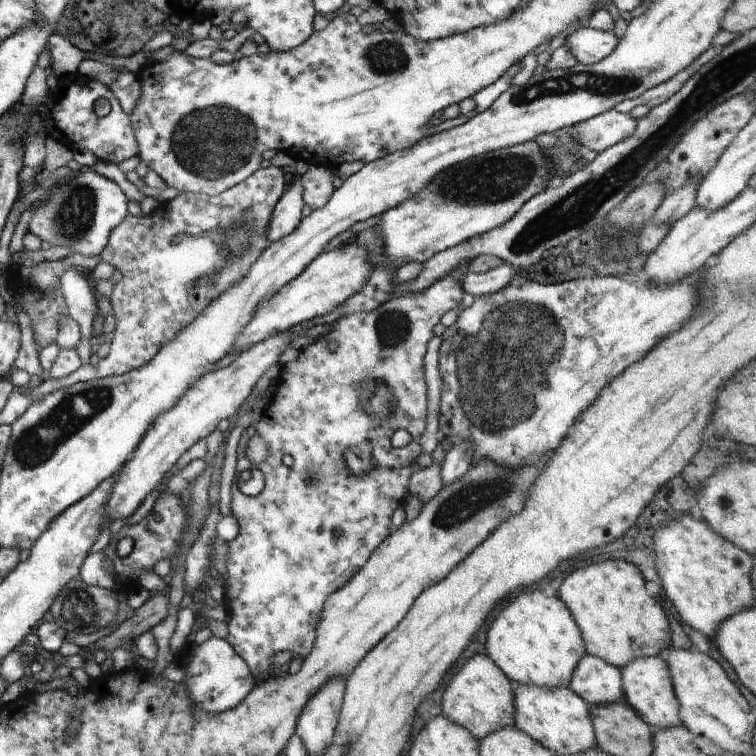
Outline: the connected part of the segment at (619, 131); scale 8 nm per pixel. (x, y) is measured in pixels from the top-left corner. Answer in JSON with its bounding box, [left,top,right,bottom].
[572,109,637,152]

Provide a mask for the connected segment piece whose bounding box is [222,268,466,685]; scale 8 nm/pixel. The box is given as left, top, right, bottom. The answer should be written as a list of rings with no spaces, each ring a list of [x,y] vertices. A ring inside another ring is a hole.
[[[464,269],[454,270],[452,274],[444,276],[442,280],[438,280],[434,286],[424,289],[422,292],[410,294],[410,296],[401,296],[399,298],[393,298],[386,301],[382,306],[370,310],[370,312],[354,312],[354,314],[348,314],[344,318],[337,318],[334,323],[334,328],[326,333],[324,336],[312,342],[310,346],[299,351],[298,357],[288,364],[281,366],[280,373],[274,380],[276,391],[272,396],[270,404],[264,409],[262,416],[257,421],[246,428],[242,432],[240,441],[238,442],[237,449],[237,469],[236,477],[231,485],[231,497],[230,508],[232,508],[231,514],[236,518],[239,525],[239,534],[234,540],[225,542],[228,547],[228,554],[226,560],[226,569],[228,576],[225,576],[228,586],[225,586],[225,594],[223,598],[224,607],[227,609],[228,616],[228,636],[225,638],[236,651],[236,654],[242,658],[248,665],[250,672],[254,675],[256,682],[260,685],[265,679],[268,678],[268,672],[272,668],[272,658],[277,652],[286,652],[290,650],[296,656],[303,659],[314,646],[314,630],[320,620],[320,614],[322,614],[322,608],[324,608],[324,602],[332,593],[336,590],[340,590],[342,586],[346,584],[368,562],[370,555],[382,544],[382,541],[392,532],[391,530],[391,516],[400,506],[404,500],[410,495],[409,484],[410,476],[412,476],[412,463],[416,462],[418,456],[422,453],[422,448],[418,444],[418,440],[422,438],[424,429],[427,424],[427,412],[428,412],[428,388],[426,388],[426,381],[424,380],[424,354],[426,354],[426,346],[430,342],[430,338],[434,337],[434,326],[440,322],[440,318],[444,316],[448,310],[455,310],[461,304],[462,296],[465,292],[462,292],[462,286],[460,286],[460,280],[462,280],[462,274]],[[366,382],[374,382],[374,384],[385,384],[388,386],[388,390],[392,392],[394,396],[394,410],[388,418],[380,420],[380,418],[374,418],[374,416],[368,416],[362,408],[360,408],[360,402],[358,402],[358,394],[360,394],[360,386],[366,384]],[[402,429],[407,430],[411,434],[412,440],[409,444],[404,447],[394,447],[392,445],[392,434],[396,430]],[[252,436],[260,436],[266,446],[268,446],[268,458],[260,464],[254,464],[250,462],[250,458],[246,456],[246,446],[248,446],[248,440]],[[358,443],[367,445],[371,449],[372,460],[374,460],[374,468],[370,472],[366,472],[364,476],[352,476],[348,474],[348,468],[344,466],[344,452],[348,446],[356,446]],[[252,468],[261,469],[264,474],[265,485],[262,492],[258,495],[249,497],[240,492],[238,488],[237,476],[243,471]],[[310,475],[318,480],[316,486],[308,486],[306,484],[306,476]]]

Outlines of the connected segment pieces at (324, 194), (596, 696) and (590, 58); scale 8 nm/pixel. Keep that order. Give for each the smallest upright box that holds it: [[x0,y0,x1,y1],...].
[[301,165,334,209],[569,653,625,706],[565,25,619,65]]

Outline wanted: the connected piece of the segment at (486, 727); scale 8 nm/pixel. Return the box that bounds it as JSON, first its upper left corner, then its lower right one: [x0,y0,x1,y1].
[442,654,516,740]

